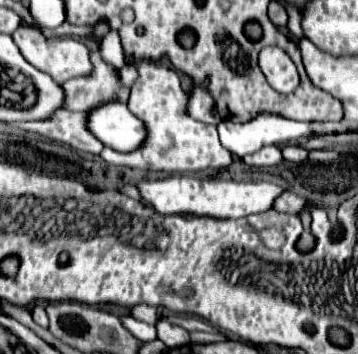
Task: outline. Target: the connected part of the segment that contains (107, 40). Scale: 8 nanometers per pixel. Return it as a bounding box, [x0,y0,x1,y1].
[99,31,125,69]

